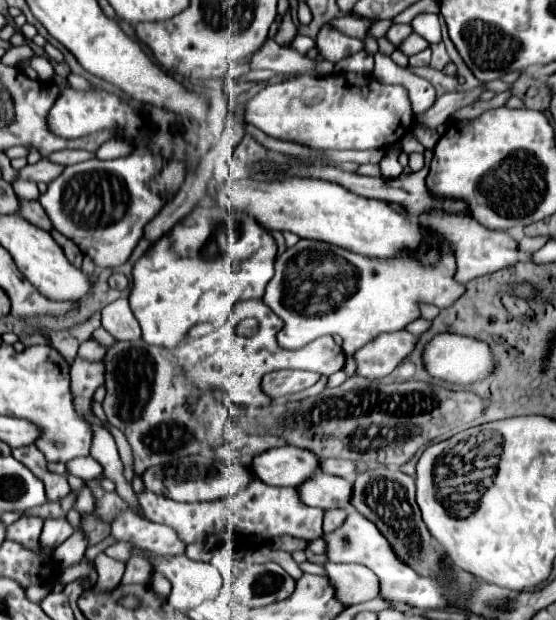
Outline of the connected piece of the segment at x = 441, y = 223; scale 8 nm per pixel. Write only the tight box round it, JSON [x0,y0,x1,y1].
[422,212,518,284]

